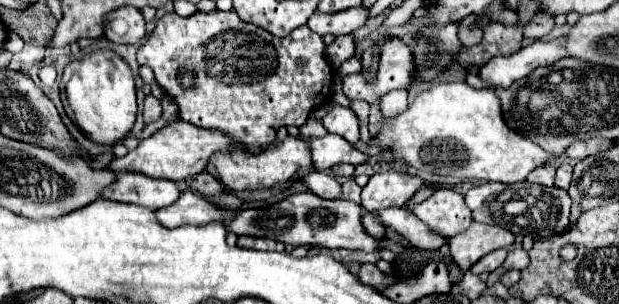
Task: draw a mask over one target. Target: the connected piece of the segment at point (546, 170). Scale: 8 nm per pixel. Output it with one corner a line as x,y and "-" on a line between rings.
542,165
542,167
538,167
538,169
534,169
528,177
526,177
526,181
530,181
530,183
538,183
538,185
544,185
544,187
552,187
554,185
554,173
556,173
556,167
554,165

